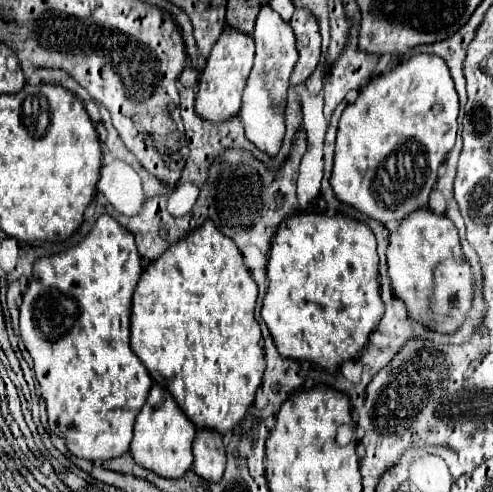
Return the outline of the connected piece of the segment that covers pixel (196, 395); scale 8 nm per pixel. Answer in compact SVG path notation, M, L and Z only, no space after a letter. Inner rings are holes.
M210 218L172 244L138 280L132 298L130 346L150 376L176 398L178 406L196 426L208 426L226 434L242 422L254 402L254 392L264 374L262 334L254 318L256 296L256 282L244 266L240 250Z

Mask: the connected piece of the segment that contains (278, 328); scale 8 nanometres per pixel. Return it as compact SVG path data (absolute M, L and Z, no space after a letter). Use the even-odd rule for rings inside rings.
M298 212L280 224L270 248L268 292L262 306L262 320L266 322L280 354L292 360L316 362L328 372L336 372L338 364L358 356L382 314L384 304L378 286L376 238L364 222L342 214L328 216L318 212Z

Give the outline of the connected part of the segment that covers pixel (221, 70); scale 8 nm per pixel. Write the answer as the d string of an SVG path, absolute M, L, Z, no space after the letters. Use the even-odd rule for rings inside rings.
M226 28L218 42L214 44L204 70L198 76L198 94L196 94L196 112L202 118L208 118L210 122L224 122L224 118L232 118L232 114L238 114L242 104L242 92L246 86L246 80L252 70L254 60L254 40L252 36L244 32L236 32L232 28Z

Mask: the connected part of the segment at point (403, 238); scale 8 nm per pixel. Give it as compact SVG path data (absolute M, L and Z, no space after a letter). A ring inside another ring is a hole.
M428 208L414 210L390 232L386 258L394 294L404 300L416 322L438 332L454 332L462 324L472 300L472 272L462 256L458 228L452 220Z

